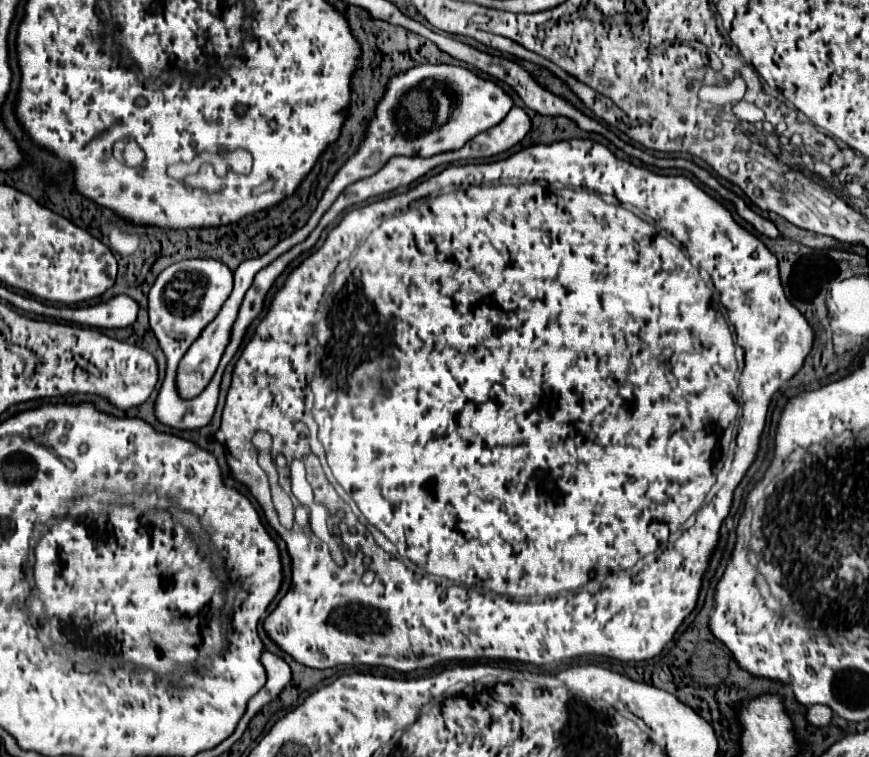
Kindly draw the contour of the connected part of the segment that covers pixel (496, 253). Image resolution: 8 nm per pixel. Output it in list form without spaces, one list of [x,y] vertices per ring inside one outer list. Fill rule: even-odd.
[[[574,138],[574,140],[564,140],[564,142],[554,142],[554,144],[548,144],[548,146],[546,146],[546,144],[534,144],[534,146],[530,146],[530,148],[524,148],[524,150],[520,150],[520,152],[516,152],[516,154],[514,154],[514,156],[510,156],[510,158],[506,158],[506,160],[496,160],[496,162],[488,162],[488,164],[466,164],[466,166],[448,166],[448,168],[446,168],[446,170],[444,170],[444,172],[440,172],[440,174],[438,174],[438,176],[432,176],[432,178],[430,178],[430,180],[424,180],[424,182],[422,182],[422,184],[418,184],[418,186],[416,186],[416,188],[414,188],[414,190],[410,190],[410,192],[406,192],[406,194],[400,194],[400,196],[392,196],[392,197],[390,197],[390,198],[386,198],[386,199],[383,199],[383,200],[378,200],[378,202],[372,202],[372,204],[368,204],[368,205],[367,205],[367,206],[362,206],[362,208],[356,208],[356,210],[350,210],[350,212],[348,212],[348,214],[346,214],[346,216],[344,216],[344,218],[342,218],[342,222],[340,222],[340,224],[338,224],[338,226],[336,226],[336,228],[332,228],[332,230],[330,230],[330,232],[328,232],[328,236],[326,236],[326,240],[328,240],[328,242],[324,242],[324,246],[322,246],[322,248],[320,248],[320,250],[316,250],[316,252],[314,252],[314,254],[310,254],[310,256],[308,256],[308,258],[304,258],[304,260],[302,260],[302,264],[300,264],[300,266],[298,266],[298,268],[294,268],[294,270],[292,270],[292,272],[290,272],[290,274],[288,274],[288,278],[286,278],[286,282],[284,282],[284,286],[282,286],[282,288],[280,288],[280,290],[278,290],[278,292],[276,292],[276,294],[274,294],[274,298],[272,298],[272,304],[270,304],[270,308],[268,308],[268,312],[266,312],[266,316],[264,316],[264,318],[262,318],[262,320],[260,320],[260,324],[258,324],[258,326],[256,326],[256,332],[254,332],[254,336],[252,336],[252,340],[250,340],[250,342],[248,342],[248,344],[246,344],[246,346],[244,346],[244,350],[242,350],[242,354],[240,354],[240,358],[238,358],[238,362],[236,362],[236,366],[234,366],[234,372],[232,372],[232,384],[230,384],[230,390],[228,390],[228,398],[226,398],[226,406],[224,406],[224,412],[222,412],[222,426],[220,426],[220,430],[218,430],[218,434],[216,434],[216,436],[218,436],[218,442],[220,442],[220,444],[222,444],[222,446],[224,446],[224,448],[226,448],[226,462],[228,462],[228,468],[230,468],[230,478],[232,478],[232,480],[238,480],[238,482],[242,482],[242,484],[244,484],[244,486],[246,486],[246,488],[248,488],[248,490],[250,490],[250,494],[252,494],[252,496],[254,496],[254,498],[256,498],[256,500],[258,500],[258,504],[260,504],[260,506],[262,506],[262,510],[264,510],[264,516],[266,516],[266,520],[268,520],[268,524],[270,524],[270,526],[272,526],[272,528],[274,528],[274,530],[276,530],[276,534],[278,534],[278,536],[280,536],[280,538],[282,538],[282,540],[284,540],[284,542],[286,542],[286,550],[288,550],[288,554],[290,554],[290,558],[292,558],[292,568],[290,568],[290,572],[292,572],[292,576],[290,576],[290,588],[288,588],[288,592],[286,592],[286,596],[284,596],[284,598],[282,598],[282,600],[280,600],[280,602],[278,602],[278,606],[276,606],[276,610],[274,610],[274,612],[270,612],[270,614],[268,614],[268,618],[266,618],[266,620],[264,620],[264,624],[262,624],[262,626],[264,626],[264,632],[266,632],[266,634],[268,634],[268,638],[270,638],[270,640],[272,640],[272,642],[274,642],[274,644],[276,644],[276,646],[278,646],[278,648],[280,648],[280,650],[282,650],[282,652],[286,652],[286,654],[290,654],[290,656],[292,656],[292,658],[294,658],[294,660],[296,660],[296,662],[300,662],[300,664],[304,664],[304,666],[308,666],[308,668],[318,668],[318,670],[324,670],[324,668],[334,668],[334,666],[338,666],[338,664],[352,664],[352,666],[358,666],[358,664],[368,664],[368,666],[388,666],[388,668],[394,668],[394,670],[400,670],[400,672],[410,672],[410,670],[418,670],[418,668],[430,668],[430,666],[434,666],[434,664],[438,664],[438,662],[444,662],[444,660],[476,660],[476,658],[508,658],[508,660],[522,660],[522,662],[530,662],[530,664],[536,664],[536,666],[544,666],[544,664],[550,664],[550,662],[558,662],[558,660],[564,660],[564,658],[574,658],[574,656],[584,656],[584,654],[598,654],[598,656],[608,656],[608,658],[616,658],[616,660],[624,660],[624,662],[630,662],[630,660],[648,660],[648,658],[654,658],[654,656],[658,656],[658,654],[660,654],[660,652],[662,652],[662,648],[664,648],[664,646],[666,646],[666,644],[668,644],[668,642],[670,642],[670,640],[672,640],[672,638],[674,638],[674,634],[676,634],[676,630],[678,630],[678,626],[680,626],[680,624],[682,624],[682,622],[684,622],[684,618],[686,618],[686,616],[688,616],[688,614],[690,614],[690,612],[692,612],[692,610],[694,610],[694,606],[696,606],[696,600],[698,600],[698,590],[700,590],[700,580],[702,580],[702,574],[704,574],[704,570],[706,570],[706,566],[708,566],[708,558],[710,558],[710,554],[712,554],[712,550],[714,550],[714,546],[716,546],[716,542],[718,542],[718,528],[720,528],[720,524],[722,524],[722,522],[724,522],[724,518],[726,518],[726,516],[728,516],[728,512],[730,512],[730,504],[732,504],[732,494],[734,494],[734,488],[736,488],[736,486],[738,486],[738,482],[740,482],[740,480],[742,480],[742,476],[744,476],[744,474],[746,474],[746,470],[748,470],[748,468],[750,468],[750,464],[752,464],[752,462],[754,462],[754,458],[756,458],[756,452],[758,452],[758,444],[760,444],[760,434],[762,434],[762,430],[764,430],[764,424],[766,424],[766,410],[768,410],[768,404],[770,404],[770,398],[772,398],[772,394],[774,394],[774,392],[776,392],[776,390],[778,390],[778,388],[780,388],[780,386],[782,386],[782,384],[784,384],[784,382],[786,382],[786,380],[790,380],[790,378],[792,378],[792,376],[794,376],[794,374],[796,374],[796,372],[798,372],[798,370],[800,370],[800,368],[802,368],[802,364],[804,364],[804,358],[806,358],[806,356],[808,356],[808,352],[810,352],[810,348],[812,348],[812,342],[814,342],[814,332],[812,332],[812,328],[810,328],[810,324],[808,324],[808,322],[806,322],[806,318],[804,318],[804,316],[802,316],[802,314],[800,314],[800,312],[798,312],[798,310],[796,310],[796,308],[794,308],[794,306],[792,306],[792,304],[790,304],[790,302],[788,302],[788,300],[786,300],[786,296],[784,296],[784,292],[782,292],[782,284],[780,284],[780,276],[778,276],[778,264],[776,264],[776,256],[772,256],[772,252],[768,252],[768,250],[766,250],[766,246],[764,246],[764,244],[762,244],[762,242],[760,242],[760,240],[758,240],[758,238],[756,238],[756,236],[752,236],[752,234],[750,234],[750,232],[746,232],[746,230],[744,230],[744,228],[740,228],[740,226],[738,226],[738,224],[736,224],[736,222],[734,222],[734,220],[732,220],[732,216],[730,216],[730,212],[728,212],[728,210],[726,210],[726,208],[724,208],[724,206],[722,206],[722,204],[720,204],[720,202],[716,202],[716,200],[714,200],[714,198],[710,198],[710,196],[708,196],[708,194],[706,194],[706,192],[704,192],[704,190],[702,190],[702,188],[698,188],[698,186],[696,186],[696,184],[694,184],[694,182],[692,182],[692,180],[688,180],[688,178],[686,178],[686,176],[658,176],[658,174],[654,174],[654,172],[650,172],[650,170],[646,170],[646,168],[638,168],[638,166],[634,166],[634,164],[630,164],[630,162],[626,162],[626,160],[620,160],[620,158],[616,158],[616,156],[614,156],[614,154],[612,154],[612,152],[610,152],[610,150],[608,150],[608,148],[606,148],[606,146],[602,146],[602,144],[598,144],[598,142],[592,142],[592,140],[578,140],[578,138]],[[510,180],[518,180],[518,186],[510,186],[510,184],[506,184],[506,182],[510,182]],[[600,196],[614,196],[614,198],[618,198],[618,202],[620,202],[620,204],[628,204],[628,206],[634,206],[634,208],[636,208],[636,210],[638,210],[638,212],[640,212],[640,214],[636,214],[636,212],[632,212],[632,210],[626,210],[626,208],[624,208],[624,206],[620,206],[620,204],[606,204],[606,202],[604,202],[604,200],[602,200],[602,198],[600,198]],[[658,230],[664,230],[664,232],[668,232],[668,234],[670,234],[670,236],[672,236],[672,238],[674,238],[674,240],[676,240],[676,242],[670,242],[670,240],[668,240],[668,238],[664,238],[664,236],[662,236],[662,234],[660,234],[660,232],[658,232]],[[327,288],[332,288],[332,294],[330,294],[330,299],[328,299],[328,300],[330,300],[330,302],[334,302],[334,304],[324,304],[324,318],[322,318],[322,320],[320,320],[320,322],[318,322],[318,324],[315,324],[315,323],[316,323],[316,322],[317,322],[317,319],[318,319],[318,313],[319,313],[319,311],[320,311],[320,306],[321,306],[321,304],[323,304],[323,300],[325,300],[325,298],[327,298],[327,297],[325,297],[325,296],[328,296],[328,295],[327,295],[327,294],[326,294],[326,293],[327,293],[327,292],[326,292],[326,289],[327,289]],[[312,336],[316,336],[316,338],[318,338],[318,342],[317,342],[317,340],[316,340],[316,341],[310,341],[310,337],[312,337]],[[311,381],[312,381],[312,386],[310,386],[310,388],[312,388],[312,392],[314,392],[314,408],[312,408],[312,413],[311,413],[311,410],[310,410],[310,409],[309,409],[309,407],[307,407],[307,405],[306,405],[306,404],[305,404],[305,403],[304,403],[304,398],[306,398],[306,392],[305,392],[305,390],[306,390],[306,388],[307,388],[307,386],[308,386],[308,385],[309,385],[309,384],[310,384],[310,383],[311,383]],[[258,430],[266,430],[266,432],[268,432],[268,434],[270,434],[270,436],[272,436],[272,447],[271,447],[271,453],[272,453],[272,457],[274,457],[274,458],[275,458],[275,457],[276,457],[276,456],[277,456],[277,455],[278,455],[278,452],[282,452],[282,454],[284,454],[284,457],[285,457],[285,458],[286,458],[286,459],[287,459],[287,461],[288,461],[288,462],[289,462],[289,463],[290,463],[290,462],[291,462],[291,461],[292,461],[292,458],[302,458],[302,460],[304,460],[304,464],[306,464],[306,470],[308,470],[308,482],[310,482],[310,484],[312,484],[312,488],[314,488],[314,496],[316,496],[316,500],[318,500],[318,502],[324,502],[324,504],[328,504],[328,506],[330,506],[330,508],[332,508],[332,512],[334,512],[334,516],[338,516],[338,518],[340,518],[340,514],[342,514],[342,512],[340,512],[340,510],[344,510],[344,508],[346,508],[346,506],[344,506],[344,502],[342,502],[342,500],[340,500],[340,496],[338,496],[338,494],[336,494],[336,492],[334,492],[334,488],[332,488],[332,484],[330,484],[330,482],[328,482],[328,480],[326,480],[326,476],[324,476],[324,470],[322,470],[322,468],[320,468],[320,462],[318,462],[318,458],[316,458],[316,456],[314,456],[314,454],[306,454],[306,446],[310,446],[310,450],[312,450],[312,452],[315,452],[315,451],[316,451],[316,449],[315,449],[315,448],[323,448],[323,446],[322,446],[322,444],[324,444],[324,448],[326,448],[326,458],[328,458],[328,464],[330,464],[330,468],[332,468],[332,472],[334,472],[334,476],[336,476],[336,480],[338,480],[338,484],[340,484],[340,486],[342,486],[342,488],[344,488],[344,490],[346,490],[346,492],[350,492],[350,494],[352,494],[352,498],[354,498],[354,502],[356,502],[356,504],[358,504],[358,508],[360,508],[360,512],[362,512],[362,514],[364,514],[364,516],[366,516],[366,520],[368,520],[368,522],[370,522],[370,524],[372,524],[372,526],[376,526],[376,528],[378,528],[378,530],[380,530],[380,532],[384,532],[384,536],[386,536],[386,538],[388,538],[388,540],[392,540],[392,544],[394,544],[394,546],[396,546],[396,548],[398,548],[398,554],[400,554],[400,556],[406,556],[406,558],[410,558],[410,560],[412,560],[412,562],[414,562],[414,564],[416,564],[416,566],[418,566],[418,568],[422,568],[422,570],[424,570],[424,572],[426,572],[426,574],[422,574],[422,576],[418,576],[418,574],[414,574],[414,572],[412,572],[412,570],[408,570],[408,568],[406,568],[406,566],[404,566],[404,564],[402,564],[402,566],[370,566],[370,570],[372,570],[372,568],[376,568],[376,570],[372,570],[372,572],[374,572],[374,574],[376,574],[376,578],[374,578],[374,584],[370,584],[370,586],[366,586],[366,584],[364,584],[364,582],[362,582],[362,576],[364,576],[364,572],[366,572],[366,570],[344,570],[344,566],[336,566],[336,564],[334,564],[334,562],[332,562],[332,558],[330,558],[330,554],[328,554],[328,548],[326,548],[326,546],[324,546],[324,544],[322,544],[322,542],[320,542],[320,540],[316,540],[316,538],[312,538],[312,540],[308,540],[308,538],[304,538],[304,532],[302,532],[302,528],[300,528],[300,526],[296,526],[296,524],[294,524],[294,528],[292,528],[292,530],[286,530],[286,528],[284,528],[284,526],[282,526],[282,524],[280,524],[280,520],[278,520],[278,514],[276,514],[276,510],[274,510],[274,504],[272,504],[272,496],[270,496],[270,484],[268,484],[268,476],[266,476],[266,472],[264,472],[264,470],[262,470],[262,468],[260,468],[260,466],[258,466],[258,454],[254,454],[254,444],[252,444],[252,436],[254,436],[254,434],[256,434],[256,432],[258,432]],[[735,438],[736,438],[736,452],[734,452],[734,460],[732,460],[732,468],[730,468],[730,472],[728,472],[728,477],[724,477],[724,478],[722,478],[722,479],[720,479],[720,480],[717,480],[717,481],[716,481],[716,476],[718,476],[718,472],[720,472],[720,470],[722,470],[722,466],[724,466],[724,460],[726,460],[726,452],[728,452],[728,446],[730,446],[730,443],[731,443],[731,442],[732,442],[732,441],[733,441],[733,440],[734,440],[734,439],[735,439]],[[692,514],[696,514],[696,524],[694,524],[694,526],[690,526],[690,528],[688,528],[688,530],[684,530],[684,532],[682,532],[682,534],[680,534],[680,538],[678,538],[678,540],[674,540],[674,542],[670,542],[670,536],[672,536],[672,534],[674,534],[674,532],[676,532],[676,530],[678,530],[678,528],[680,528],[680,526],[682,526],[682,524],[684,524],[684,522],[686,522],[686,520],[688,520],[688,518],[690,518],[690,516],[692,516]],[[658,548],[660,548],[660,556],[656,556],[656,560],[652,560],[652,562],[646,562],[646,570],[638,570],[638,572],[628,572],[628,570],[632,570],[632,568],[634,568],[634,566],[636,566],[636,564],[638,564],[638,562],[640,562],[640,560],[642,560],[642,558],[644,558],[644,556],[648,556],[648,554],[654,554],[654,552],[656,552],[656,554],[658,554]]]

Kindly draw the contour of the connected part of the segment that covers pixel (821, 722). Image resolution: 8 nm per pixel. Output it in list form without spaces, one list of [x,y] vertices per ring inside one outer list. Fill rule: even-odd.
[[[820,704],[810,706],[810,708],[806,710],[806,722],[812,724],[812,726],[816,726],[816,728],[826,726],[826,724],[830,722],[830,718],[832,718],[832,710],[830,710],[830,708],[824,708],[824,706],[820,706]]]

